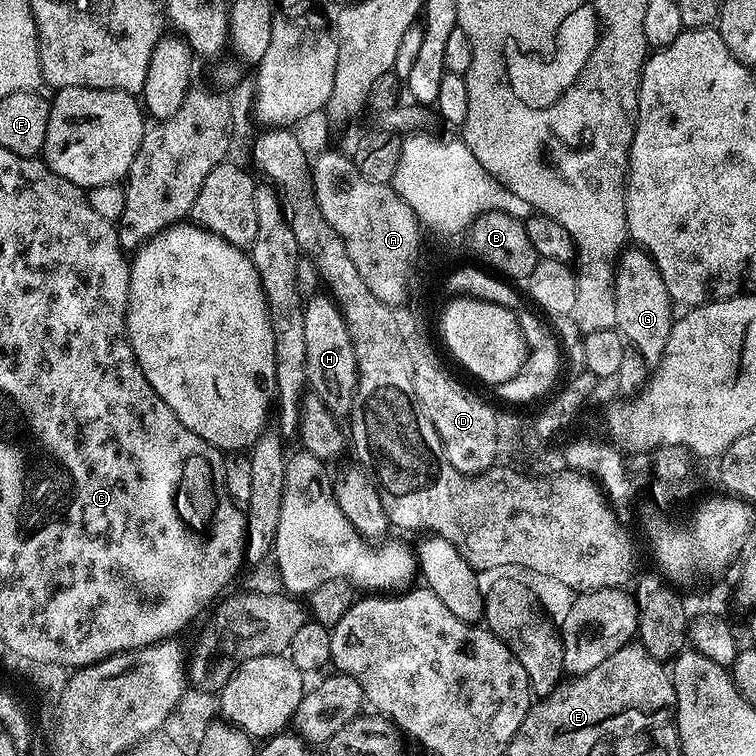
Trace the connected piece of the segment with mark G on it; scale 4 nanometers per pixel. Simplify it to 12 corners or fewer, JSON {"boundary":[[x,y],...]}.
{"boundary":[[651,256],[614,264],[616,328],[655,366],[674,323]]}

